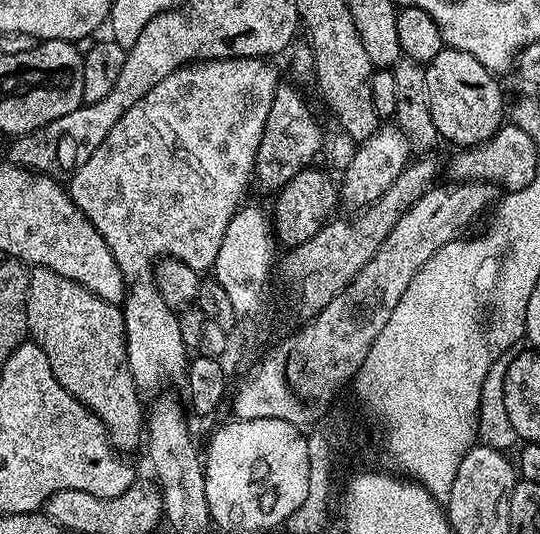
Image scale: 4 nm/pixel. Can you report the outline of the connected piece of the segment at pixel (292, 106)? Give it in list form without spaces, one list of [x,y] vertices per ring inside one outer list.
[[[281,84],[273,96],[273,108],[269,108],[269,120],[265,120],[265,132],[261,136],[261,144],[257,148],[254,181],[259,182],[263,190],[278,192],[297,172],[308,169],[318,154],[325,150],[325,134],[323,126],[315,119],[307,98],[295,86]]]

